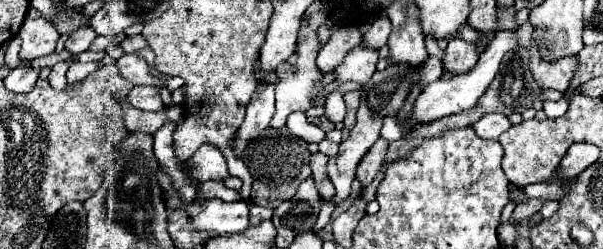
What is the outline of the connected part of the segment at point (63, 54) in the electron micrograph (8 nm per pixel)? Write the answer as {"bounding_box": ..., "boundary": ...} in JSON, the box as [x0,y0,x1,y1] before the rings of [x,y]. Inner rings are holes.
{"bounding_box":[30,49,76,68],"boundary":[[[63,49],[60,51],[60,53],[53,52],[44,57],[35,59],[30,62],[30,65],[37,68],[52,68],[54,65],[56,65],[56,63],[62,63],[62,61],[70,61],[70,59],[76,59],[76,57],[74,57],[72,53],[68,53],[67,50]]]}

